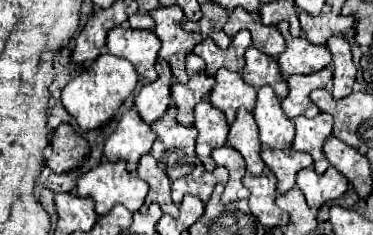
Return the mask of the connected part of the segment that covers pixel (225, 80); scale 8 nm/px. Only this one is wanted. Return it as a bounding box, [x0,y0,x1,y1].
[210,68,256,122]

